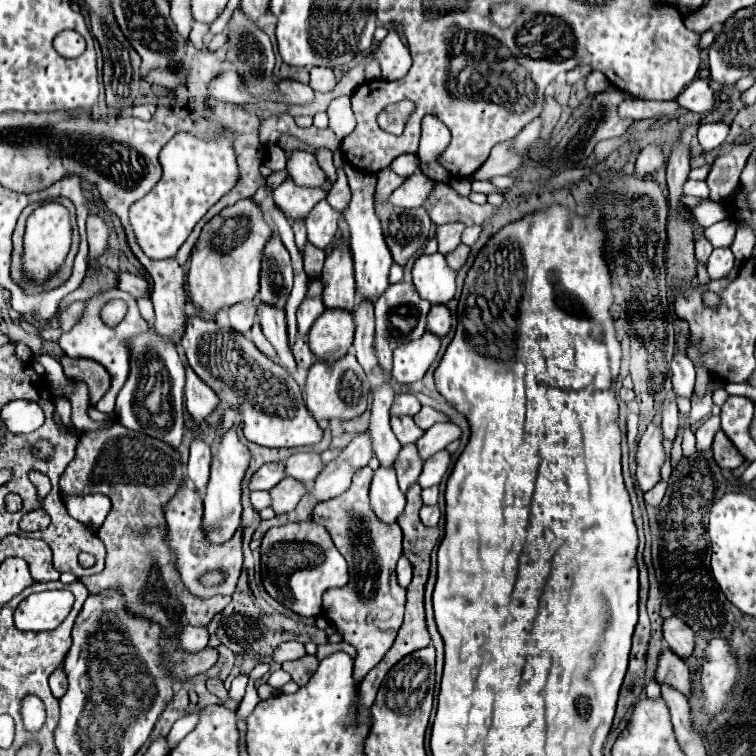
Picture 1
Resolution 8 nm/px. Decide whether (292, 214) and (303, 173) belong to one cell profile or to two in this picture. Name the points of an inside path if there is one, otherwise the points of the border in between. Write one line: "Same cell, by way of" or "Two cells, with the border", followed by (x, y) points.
Two cells, with the border (289, 176), (291, 176), (293, 182), (297, 186), (309, 188), (322, 188), (323, 190), (326, 190), (328, 193)

